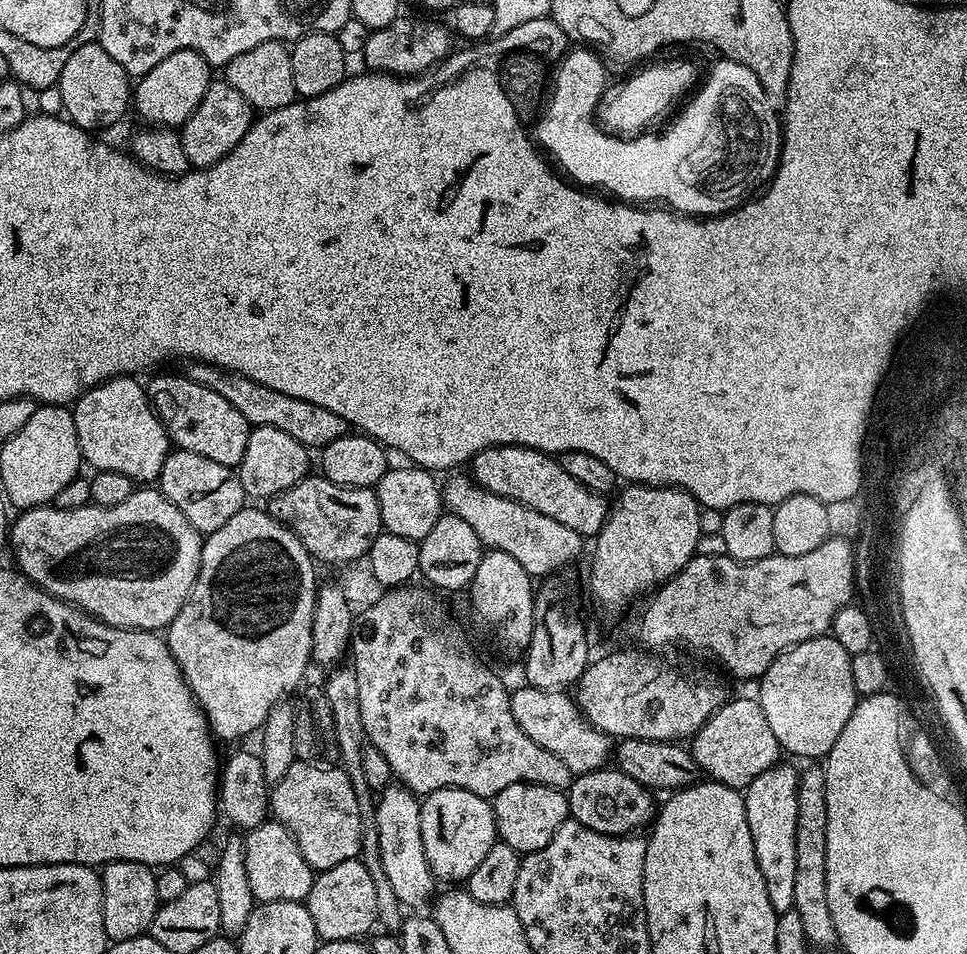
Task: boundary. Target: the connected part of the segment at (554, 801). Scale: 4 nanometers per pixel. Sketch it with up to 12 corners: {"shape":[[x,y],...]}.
{"shape":[[506,786],[491,801],[496,835],[542,850],[569,819],[561,789]]}

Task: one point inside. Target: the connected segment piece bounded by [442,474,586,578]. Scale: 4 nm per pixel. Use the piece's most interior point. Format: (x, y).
(541, 546)

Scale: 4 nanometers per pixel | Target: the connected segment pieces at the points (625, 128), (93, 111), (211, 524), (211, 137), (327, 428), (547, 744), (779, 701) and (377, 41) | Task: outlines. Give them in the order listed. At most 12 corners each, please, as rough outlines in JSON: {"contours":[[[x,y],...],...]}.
{"contours":[[[652,64],[609,83],[595,110],[632,138],[687,90],[692,64]],[[98,42],[78,46],[58,93],[67,119],[108,128],[130,77]],[[169,451],[158,487],[201,534],[246,504],[233,469]],[[223,78],[179,129],[193,169],[242,142],[252,105]],[[213,364],[189,380],[222,394],[252,428],[319,450],[349,435],[338,414]],[[523,687],[510,714],[574,774],[609,763],[613,741],[567,691]],[[830,634],[781,652],[758,699],[781,749],[823,758],[856,708]],[[401,14],[369,35],[365,69],[415,78],[447,61],[453,33]]]}

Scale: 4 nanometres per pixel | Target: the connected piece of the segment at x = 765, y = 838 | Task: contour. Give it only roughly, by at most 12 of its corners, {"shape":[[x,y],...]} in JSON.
{"shape":[[777,762],[743,793],[758,870],[793,911],[797,769]]}

